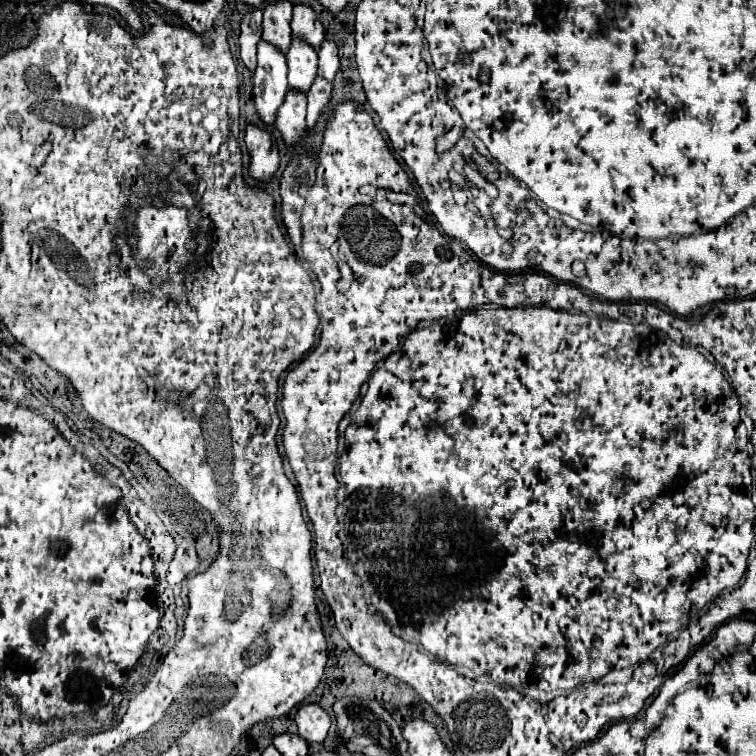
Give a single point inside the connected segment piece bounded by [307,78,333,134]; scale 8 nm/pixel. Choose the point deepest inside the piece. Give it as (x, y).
(319, 96)

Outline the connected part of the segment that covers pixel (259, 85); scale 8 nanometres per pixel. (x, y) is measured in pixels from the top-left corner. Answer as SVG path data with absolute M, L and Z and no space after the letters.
M261 40L257 52L257 70L253 76L253 100L259 120L265 126L275 124L277 110L285 102L287 94L287 68L285 56L281 56L275 48L269 48Z

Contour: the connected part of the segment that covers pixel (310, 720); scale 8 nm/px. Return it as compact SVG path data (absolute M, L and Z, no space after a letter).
M303 704L295 714L295 722L299 736L307 742L323 742L331 726L329 714L319 704Z

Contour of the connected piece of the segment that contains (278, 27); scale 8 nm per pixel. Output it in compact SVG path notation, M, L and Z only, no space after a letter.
M277 2L263 8L263 40L277 46L283 54L287 54L291 46L291 10L293 6L289 2Z

